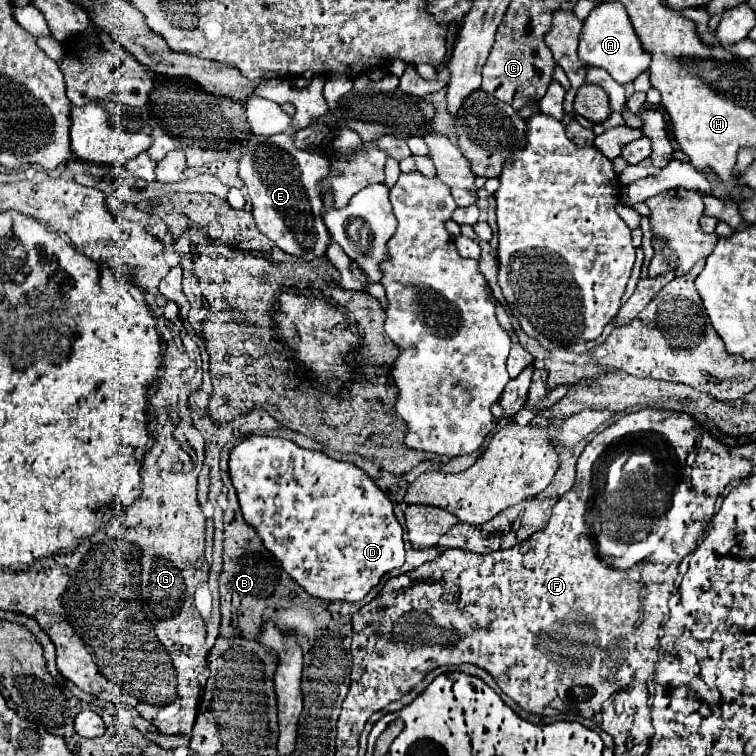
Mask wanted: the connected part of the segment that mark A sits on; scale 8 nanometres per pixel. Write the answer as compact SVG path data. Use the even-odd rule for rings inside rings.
M617 1L601 3L589 13L589 17L585 19L581 41L579 41L579 57L589 67L605 69L619 83L635 81L635 77L639 77L649 67L649 59L651 59L647 49L641 47L641 41L631 25L631 19L625 7Z

